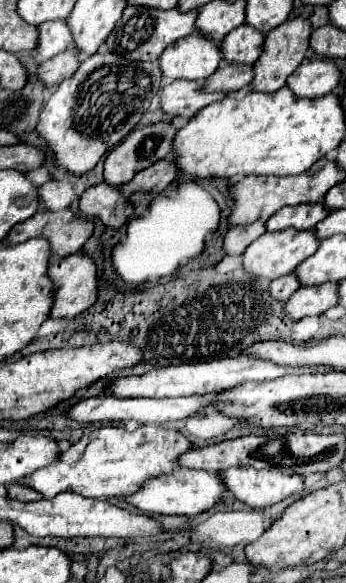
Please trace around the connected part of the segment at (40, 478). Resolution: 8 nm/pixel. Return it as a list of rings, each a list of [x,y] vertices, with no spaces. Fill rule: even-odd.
[[[106,425],[92,433],[84,433],[80,441],[70,445],[70,449],[60,451],[52,465],[36,469],[32,477],[24,477],[20,483],[42,493],[46,499],[52,499],[64,491],[92,499],[122,497],[138,491],[146,479],[174,471],[178,467],[178,455],[190,447],[192,443],[182,433],[162,425],[142,425],[132,433],[124,427]]]

